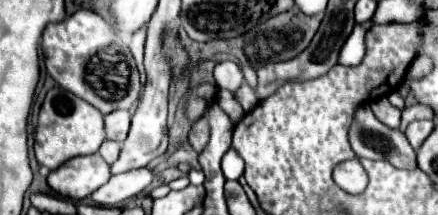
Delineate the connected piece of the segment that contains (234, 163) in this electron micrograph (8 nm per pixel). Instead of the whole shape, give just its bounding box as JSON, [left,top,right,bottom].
[222,147,244,179]

